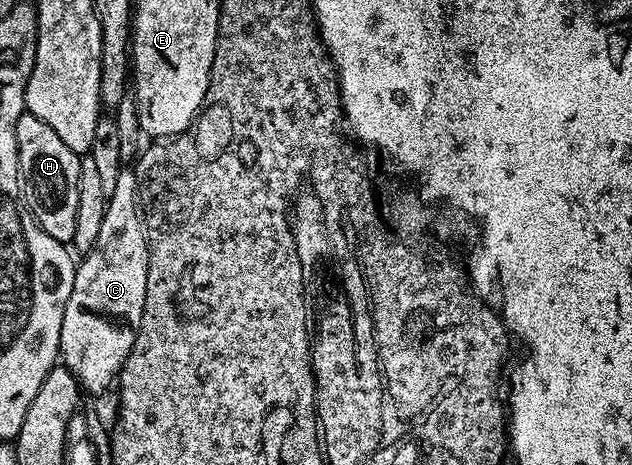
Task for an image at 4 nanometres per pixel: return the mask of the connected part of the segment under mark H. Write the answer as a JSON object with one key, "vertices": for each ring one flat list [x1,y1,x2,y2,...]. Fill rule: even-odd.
{"vertices":[[24,111,21,118,17,118,17,150,19,151,19,187,23,194,23,202,31,211,40,228,45,230,53,238,57,238,65,245,71,244,73,238,73,226,77,226,77,178,79,177,80,153,69,150,57,133,41,118,34,116,32,112]]}

